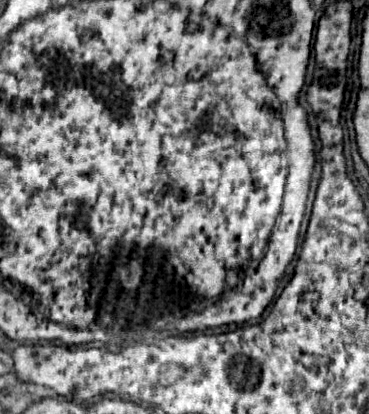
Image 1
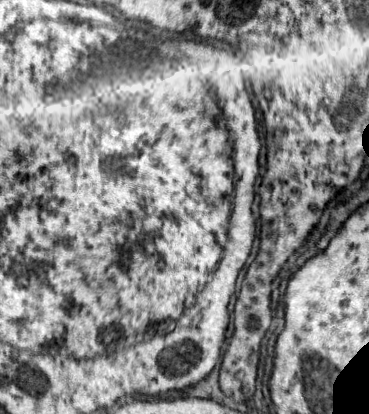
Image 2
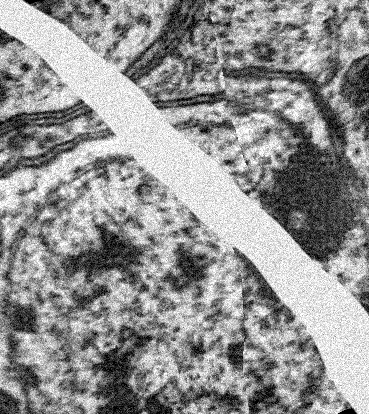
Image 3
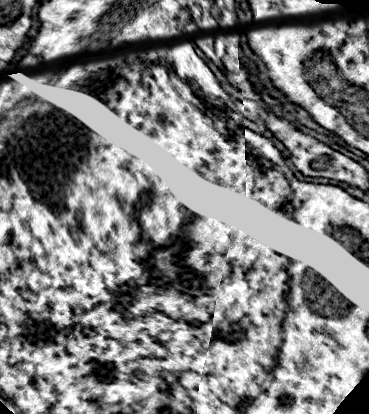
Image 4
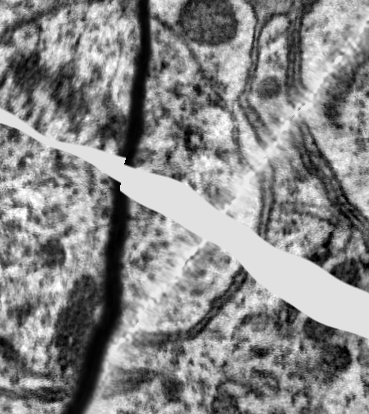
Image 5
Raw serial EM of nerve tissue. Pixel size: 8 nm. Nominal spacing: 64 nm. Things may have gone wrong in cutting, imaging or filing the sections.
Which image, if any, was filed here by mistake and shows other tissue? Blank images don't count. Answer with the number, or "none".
none

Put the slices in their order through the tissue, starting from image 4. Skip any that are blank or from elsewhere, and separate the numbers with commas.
4, 5, 1, 3, 2

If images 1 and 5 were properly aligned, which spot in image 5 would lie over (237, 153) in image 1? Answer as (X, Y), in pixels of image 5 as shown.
(188, 152)

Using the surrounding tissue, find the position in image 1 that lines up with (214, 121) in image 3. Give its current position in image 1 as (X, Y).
(279, 236)

